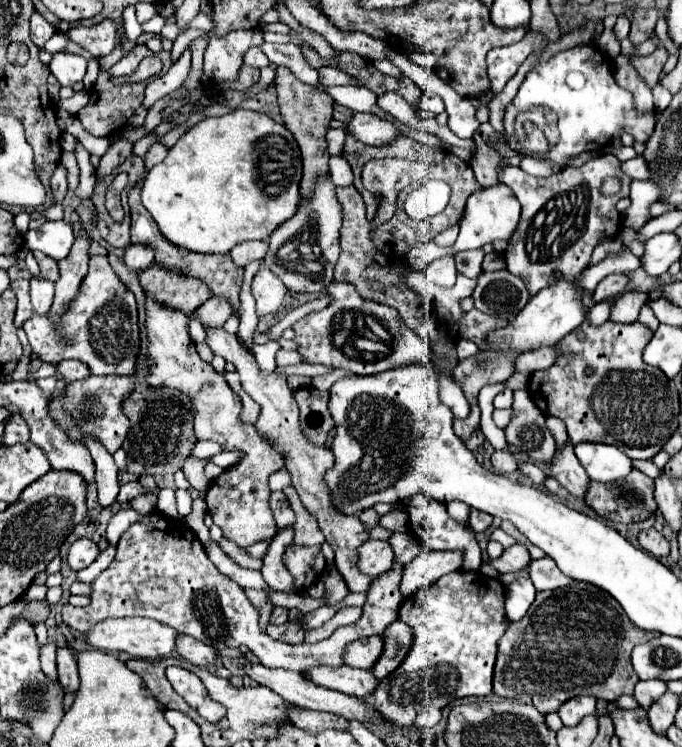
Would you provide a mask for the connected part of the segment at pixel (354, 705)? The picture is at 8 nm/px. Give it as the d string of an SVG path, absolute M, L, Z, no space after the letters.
M251 664L251 666L243 668L243 672L245 672L251 680L255 680L257 684L271 688L271 690L277 692L281 698L285 698L285 700L291 702L291 704L299 704L301 708L325 710L325 712L341 714L341 716L345 716L347 720L349 720L349 718L357 718L357 720L361 720L361 722L367 722L367 720L377 718L377 720L385 722L385 720L383 720L373 708L369 708L363 700L351 698L351 696L347 696L347 694L343 694L343 692L335 692L335 690L327 690L327 688L323 688L323 686L311 684L311 680L305 680L299 672L291 672L291 670L269 670L269 668L263 668L261 664Z

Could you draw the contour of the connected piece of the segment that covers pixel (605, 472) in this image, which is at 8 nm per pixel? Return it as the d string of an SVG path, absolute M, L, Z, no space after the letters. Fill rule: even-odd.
M581 442L575 446L575 456L589 478L597 482L617 482L631 472L631 458L609 444Z

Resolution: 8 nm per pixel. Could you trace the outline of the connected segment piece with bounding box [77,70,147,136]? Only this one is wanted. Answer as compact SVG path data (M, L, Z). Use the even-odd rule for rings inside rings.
M100 70L98 78L93 86L97 94L91 94L91 100L87 104L87 108L79 110L77 118L83 122L83 128L93 134L93 136L111 136L113 130L123 130L129 122L129 118L135 114L135 111L141 102L143 102L143 90L145 90L147 82L131 82L131 84L121 84L115 86L109 78L109 74L105 70ZM139 100L139 102L135 102Z

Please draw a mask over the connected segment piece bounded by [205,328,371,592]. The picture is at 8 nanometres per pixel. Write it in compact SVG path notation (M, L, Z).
M205 328L205 330L207 330L207 344L213 350L213 354L219 354L227 362L235 364L235 368L241 376L243 390L261 406L255 426L259 428L259 432L263 432L263 436L267 436L273 442L275 448L279 448L279 452L283 452L283 456L287 460L287 470L291 474L291 484L293 484L295 492L299 494L303 506L317 518L321 532L325 534L327 542L331 544L331 548L335 552L335 568L343 576L349 592L365 592L367 584L371 582L371 576L361 574L355 568L355 560L357 560L357 546L363 544L369 538L369 534L357 516L347 516L331 504L331 494L329 494L329 488L323 482L323 478L325 478L325 472L335 466L333 452L325 446L319 448L319 446L309 444L303 438L303 434L299 432L299 408L293 400L293 392L291 392L287 378L283 374L277 374L277 372L263 374L257 366L255 356L237 340L237 336L227 334L223 328Z

